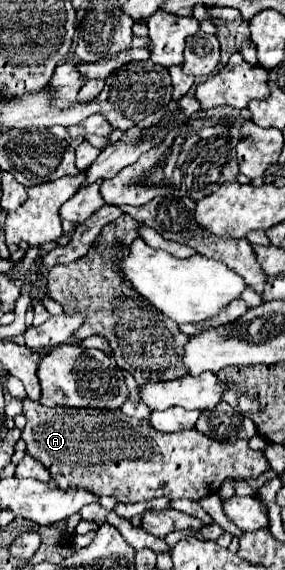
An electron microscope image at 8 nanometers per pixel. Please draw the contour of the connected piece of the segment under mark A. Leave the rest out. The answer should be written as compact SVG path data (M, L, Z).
M23 401L23 415L27 419L25 429L21 431L21 439L27 443L27 453L41 461L51 477L57 481L61 489L89 489L97 495L113 495L121 503L139 503L151 501L157 497L169 499L195 499L219 491L221 483L229 479L247 479L257 477L269 469L269 463L261 451L249 449L247 441L221 443L205 437L197 429L181 431L181 433L161 433L153 429L147 419L133 419L113 409L69 409L63 405L45 407L41 401Z

